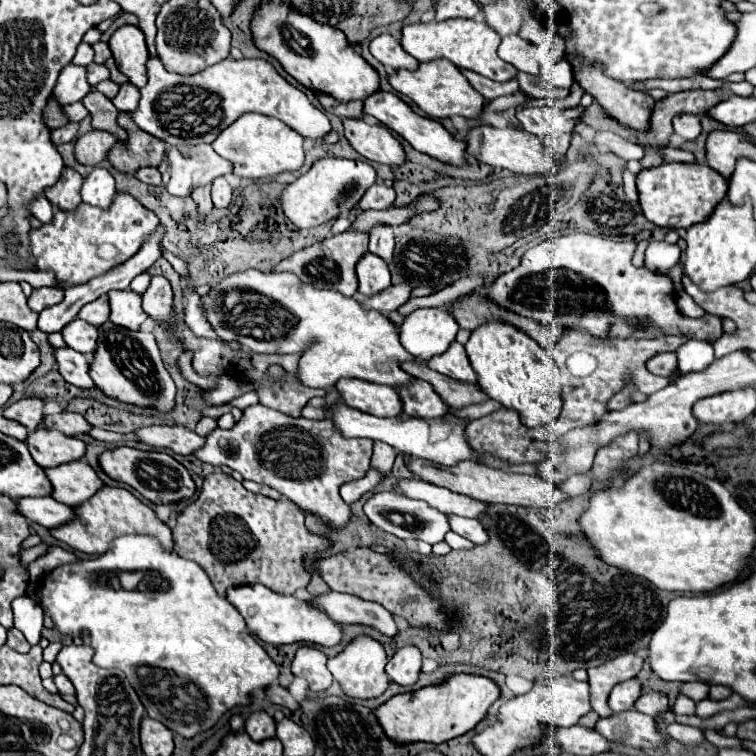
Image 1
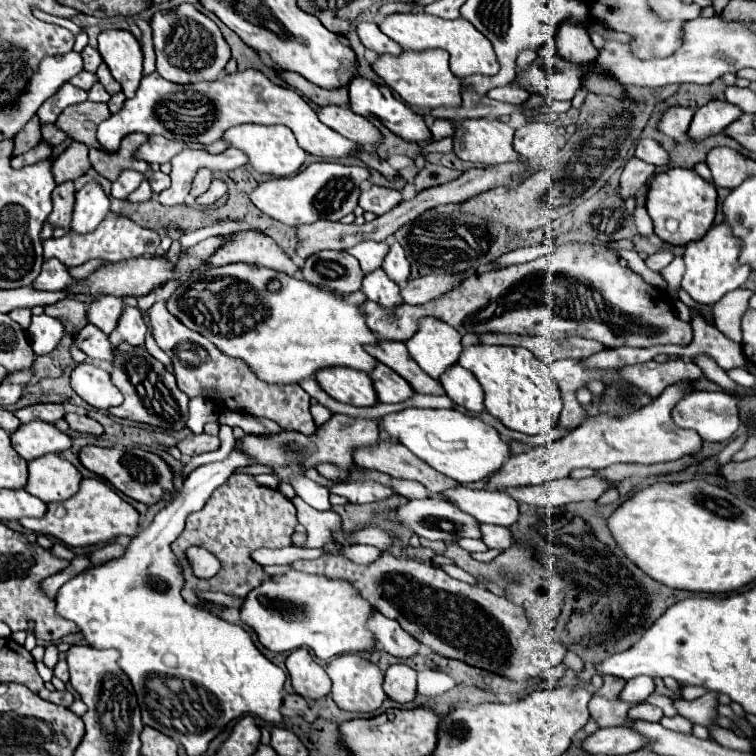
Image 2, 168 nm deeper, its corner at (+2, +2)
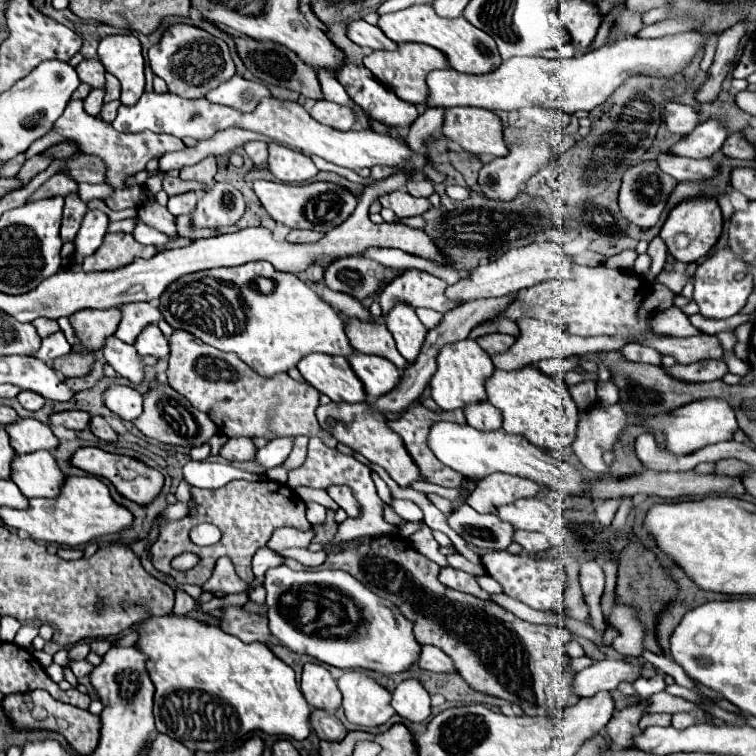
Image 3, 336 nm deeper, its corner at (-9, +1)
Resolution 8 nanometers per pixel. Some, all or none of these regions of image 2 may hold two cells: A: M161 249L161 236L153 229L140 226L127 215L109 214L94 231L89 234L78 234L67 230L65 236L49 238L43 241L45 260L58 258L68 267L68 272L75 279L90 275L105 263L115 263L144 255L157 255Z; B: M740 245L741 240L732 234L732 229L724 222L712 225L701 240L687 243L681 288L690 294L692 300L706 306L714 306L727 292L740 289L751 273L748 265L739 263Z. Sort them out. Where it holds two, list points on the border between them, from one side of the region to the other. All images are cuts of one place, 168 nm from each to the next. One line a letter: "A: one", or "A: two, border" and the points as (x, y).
A: two, border (105, 262), (100, 258), (94, 258), (69, 269)
B: one

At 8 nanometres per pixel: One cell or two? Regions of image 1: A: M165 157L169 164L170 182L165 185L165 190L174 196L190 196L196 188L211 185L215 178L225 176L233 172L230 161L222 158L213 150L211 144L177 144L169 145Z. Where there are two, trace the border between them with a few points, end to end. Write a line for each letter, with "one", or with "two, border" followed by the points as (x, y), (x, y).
A: one

